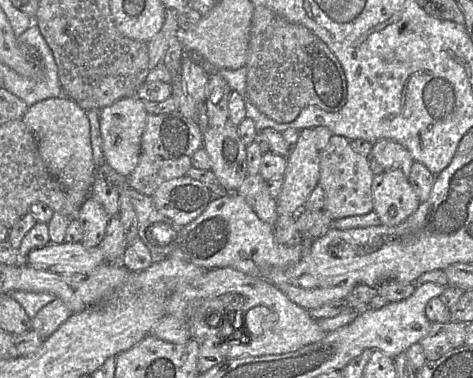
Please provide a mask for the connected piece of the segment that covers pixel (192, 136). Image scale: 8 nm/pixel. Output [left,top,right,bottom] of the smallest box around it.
[126,110,204,197]

